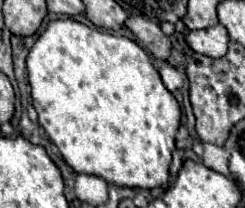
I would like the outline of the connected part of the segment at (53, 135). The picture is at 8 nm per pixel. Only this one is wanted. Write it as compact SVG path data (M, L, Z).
M74 19L52 20L30 48L26 70L38 124L70 168L126 188L152 190L168 184L174 140L180 126L180 106L162 84L148 54L134 40Z

